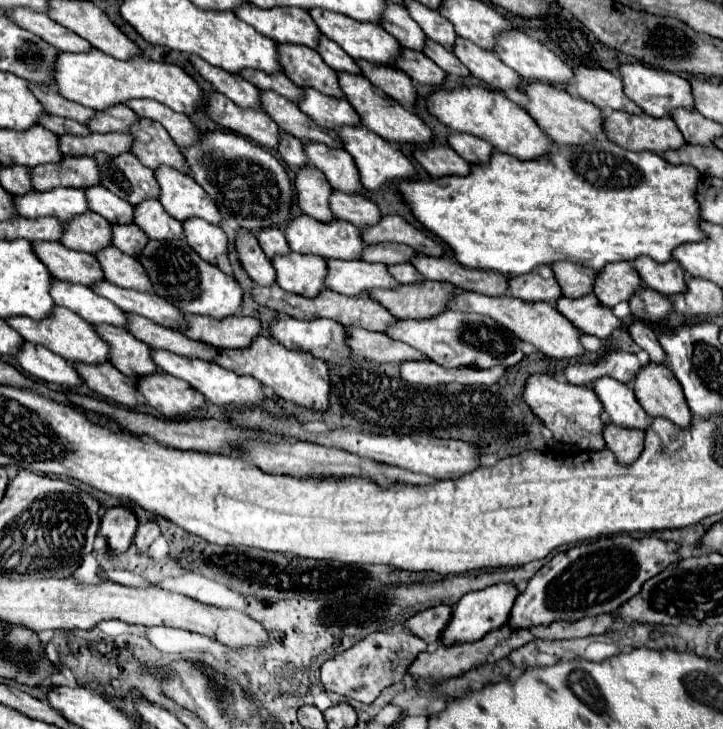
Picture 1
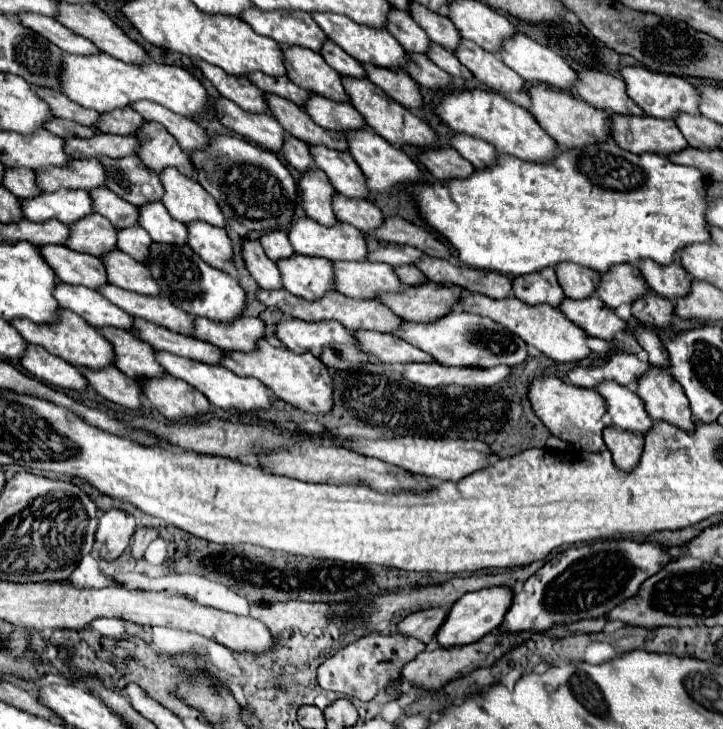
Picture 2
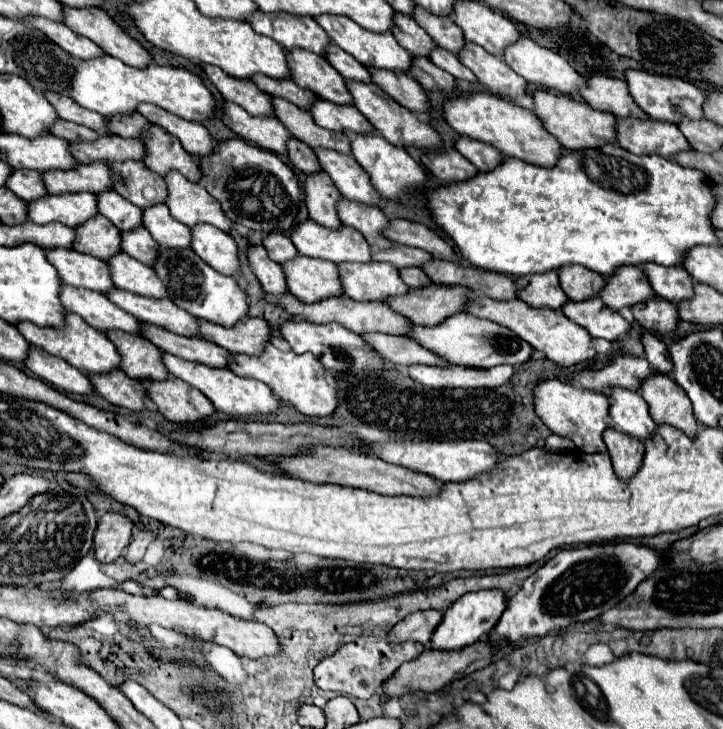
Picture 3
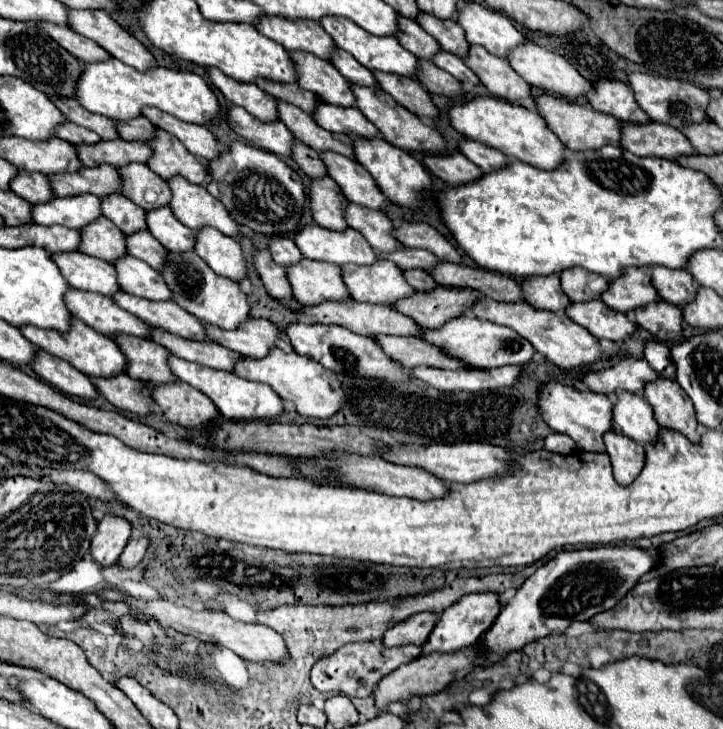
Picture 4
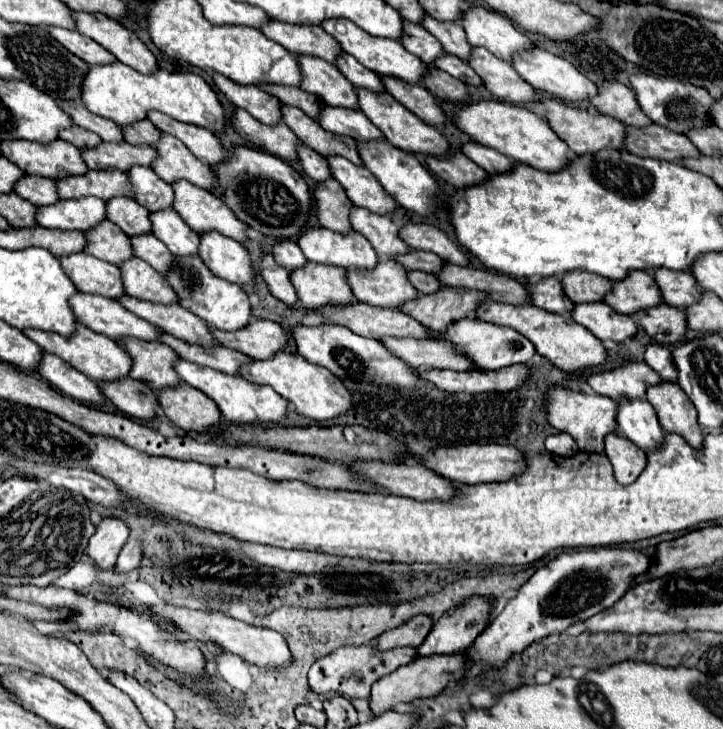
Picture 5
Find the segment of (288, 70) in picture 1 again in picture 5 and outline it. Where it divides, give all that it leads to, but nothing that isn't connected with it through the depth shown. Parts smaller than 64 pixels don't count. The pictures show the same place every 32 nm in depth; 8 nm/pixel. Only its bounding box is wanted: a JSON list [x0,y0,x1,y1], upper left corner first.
[298,56,358,110]

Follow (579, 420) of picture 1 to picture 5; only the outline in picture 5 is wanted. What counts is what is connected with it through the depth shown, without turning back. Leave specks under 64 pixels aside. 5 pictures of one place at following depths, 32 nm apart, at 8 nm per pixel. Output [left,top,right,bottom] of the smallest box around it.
[548,388,618,452]

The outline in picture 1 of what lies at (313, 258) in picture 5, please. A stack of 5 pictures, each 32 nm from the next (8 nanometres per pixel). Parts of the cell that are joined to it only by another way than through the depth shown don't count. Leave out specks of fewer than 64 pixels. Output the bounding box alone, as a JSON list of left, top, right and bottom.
[284,214,364,260]

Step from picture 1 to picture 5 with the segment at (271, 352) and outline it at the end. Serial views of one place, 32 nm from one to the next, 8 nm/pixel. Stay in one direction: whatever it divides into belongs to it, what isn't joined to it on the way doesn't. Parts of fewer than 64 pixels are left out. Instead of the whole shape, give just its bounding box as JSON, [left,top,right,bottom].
[240,352,354,422]

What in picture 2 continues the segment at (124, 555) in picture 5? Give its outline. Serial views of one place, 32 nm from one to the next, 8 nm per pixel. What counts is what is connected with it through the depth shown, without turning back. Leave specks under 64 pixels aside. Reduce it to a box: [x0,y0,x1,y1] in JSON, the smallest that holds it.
[128,526,158,558]

